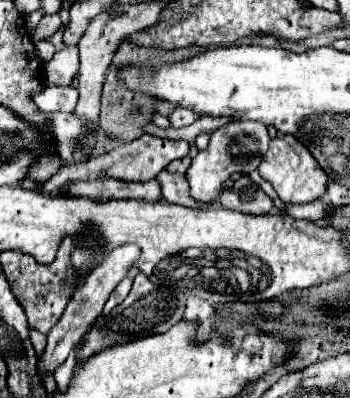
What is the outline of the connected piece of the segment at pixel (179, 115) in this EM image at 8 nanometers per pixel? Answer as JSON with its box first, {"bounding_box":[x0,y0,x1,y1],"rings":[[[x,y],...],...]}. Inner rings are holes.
{"bounding_box":[169,106,199,128],"rings":[[[177,106],[169,120],[171,120],[171,126],[173,126],[173,128],[183,128],[183,126],[193,124],[197,118],[199,118],[199,114],[197,114],[195,110],[189,110],[189,108],[185,108],[185,106]]]}

